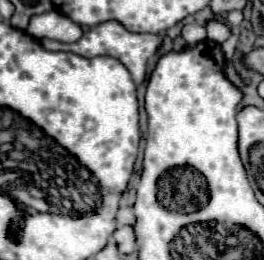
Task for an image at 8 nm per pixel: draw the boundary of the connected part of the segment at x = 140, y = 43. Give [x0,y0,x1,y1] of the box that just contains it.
[40,20,162,84]

